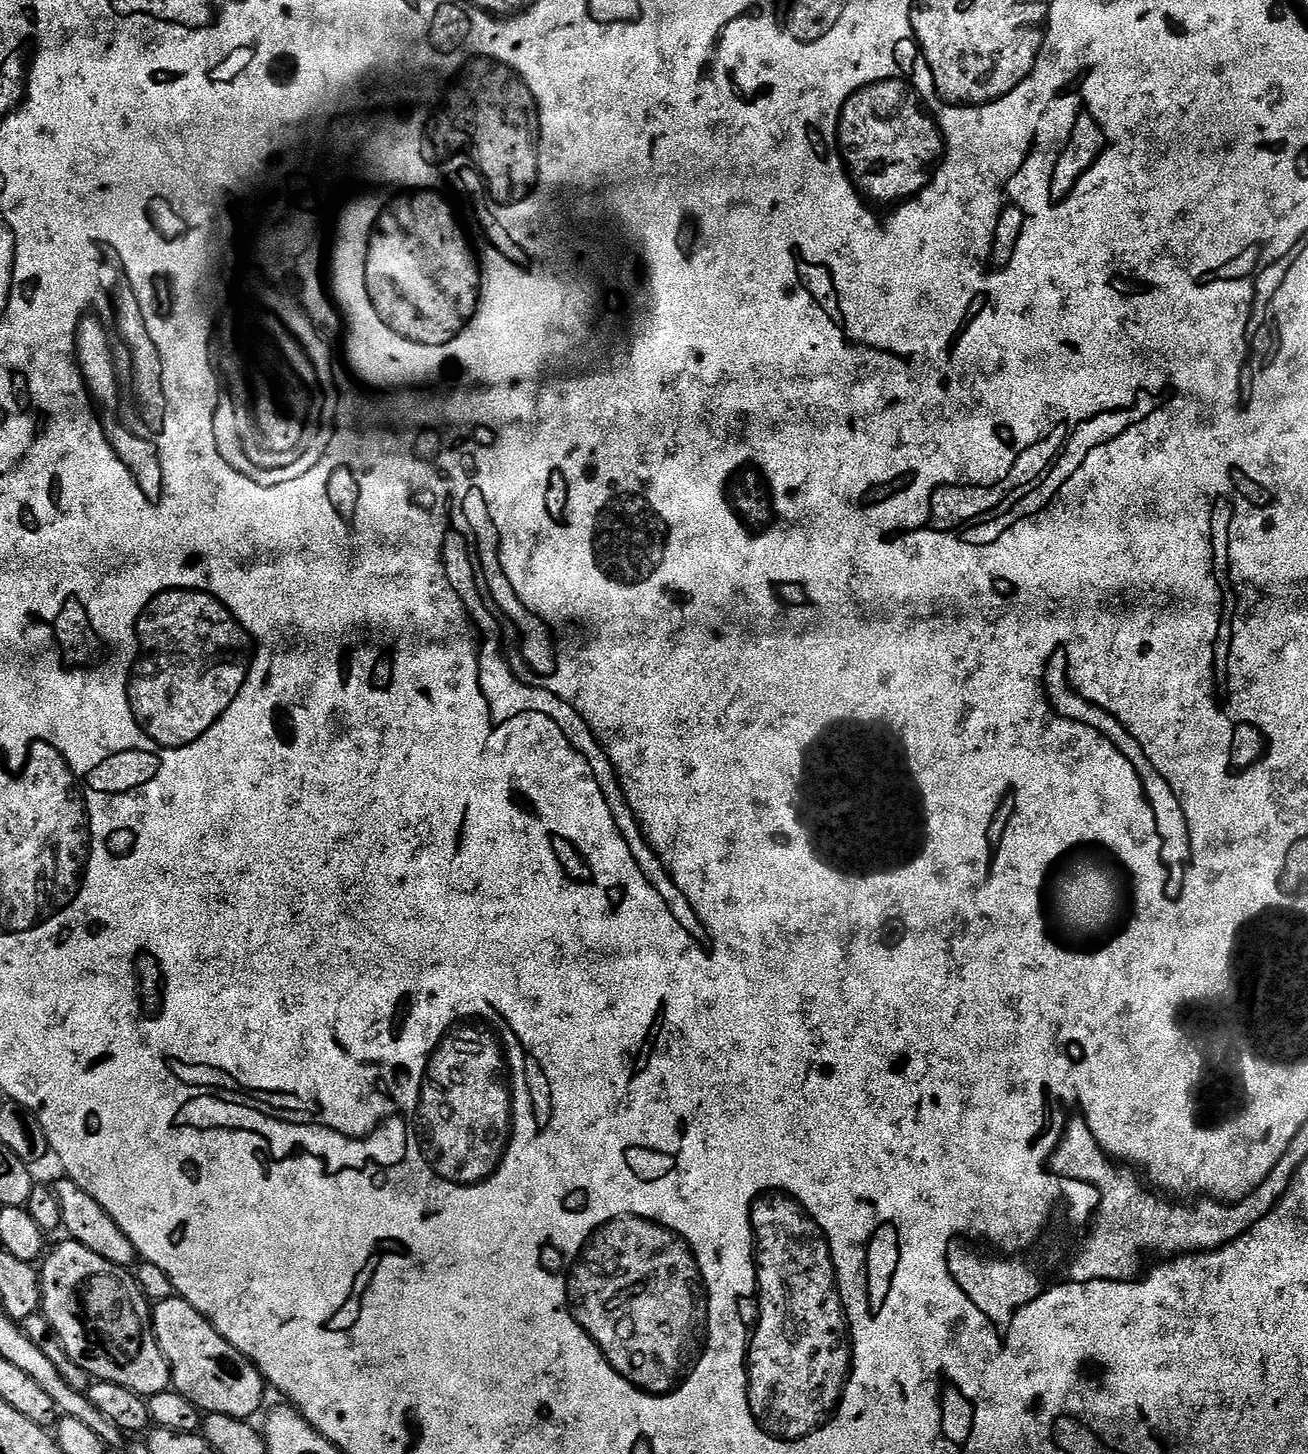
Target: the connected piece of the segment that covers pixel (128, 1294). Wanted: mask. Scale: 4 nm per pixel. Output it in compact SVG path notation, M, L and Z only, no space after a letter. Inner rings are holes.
M64 1238L61 1244L56 1244L53 1248L51 1245L38 1271L44 1319L62 1342L66 1354L75 1364L82 1366L89 1377L126 1386L145 1398L169 1391L172 1371L152 1329L150 1301L144 1297L135 1275L129 1269L120 1268L114 1262L106 1262L102 1254L94 1254L94 1250L86 1250L86 1246L76 1240Z

